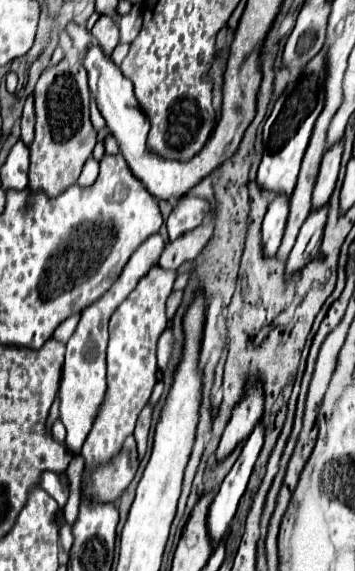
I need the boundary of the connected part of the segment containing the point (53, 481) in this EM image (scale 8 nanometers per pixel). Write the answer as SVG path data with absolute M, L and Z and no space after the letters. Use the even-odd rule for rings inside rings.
M44 472L42 474L42 480L40 480L40 486L58 502L60 508L64 508L66 500L68 500L68 486L64 486L60 482L60 476L54 474L54 472Z

